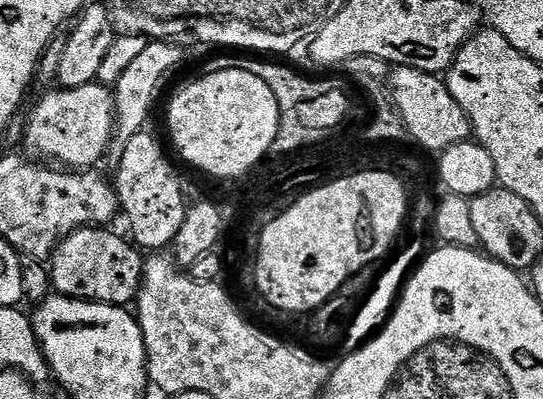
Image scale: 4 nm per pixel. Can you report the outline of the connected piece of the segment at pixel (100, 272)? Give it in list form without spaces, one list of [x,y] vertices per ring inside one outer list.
[[[106,227],[77,229],[58,244],[48,262],[50,283],[55,294],[75,297],[78,301],[123,307],[137,298],[142,288],[143,254],[125,236],[117,237],[110,231]]]

